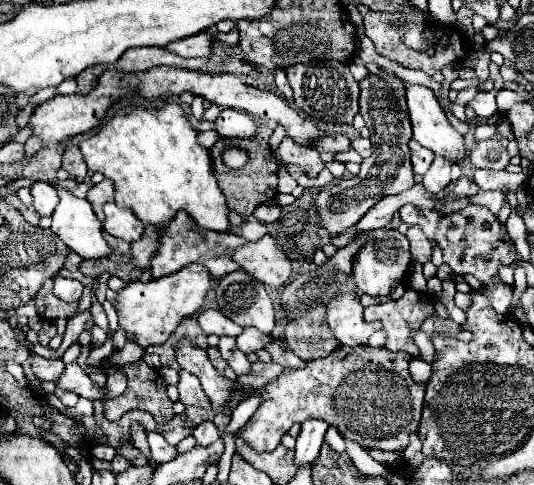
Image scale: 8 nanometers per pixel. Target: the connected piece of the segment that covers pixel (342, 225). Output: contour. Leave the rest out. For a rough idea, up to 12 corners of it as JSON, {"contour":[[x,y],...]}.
{"contour":[[404,80],[360,82],[372,156],[316,196],[332,236],[414,186]]}

